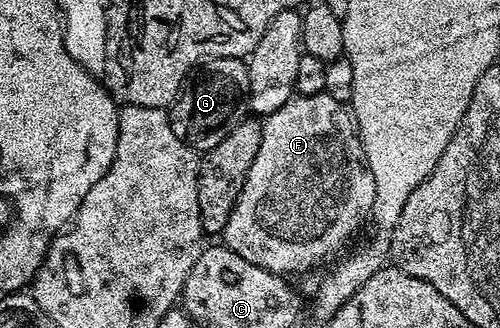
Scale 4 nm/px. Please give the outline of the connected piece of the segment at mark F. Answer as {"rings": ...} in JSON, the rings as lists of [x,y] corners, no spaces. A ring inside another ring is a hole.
{"rings":[[[320,93],[319,95],[293,96],[279,107],[269,117],[264,118],[261,130],[263,139],[259,143],[259,151],[255,155],[255,163],[251,163],[251,171],[247,171],[247,183],[243,183],[243,191],[239,191],[239,199],[235,203],[235,211],[231,211],[231,219],[227,219],[227,227],[223,234],[224,248],[235,251],[235,255],[247,259],[253,267],[263,267],[272,273],[290,275],[289,273],[305,273],[324,261],[332,262],[338,256],[337,252],[353,237],[353,232],[360,227],[373,212],[375,203],[375,179],[369,170],[369,164],[365,158],[365,152],[361,146],[361,132],[357,129],[357,118],[353,110],[346,102],[331,99],[331,95]]]}

